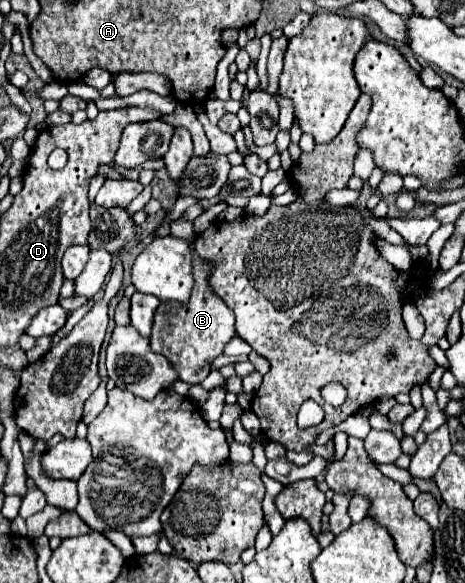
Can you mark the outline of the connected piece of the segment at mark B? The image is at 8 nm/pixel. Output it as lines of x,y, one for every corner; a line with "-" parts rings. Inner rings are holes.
192,249
192,255
194,255
194,281
196,283
194,283
190,301
186,305
176,303
176,301
160,303
160,307
156,309
156,315
154,315
154,327
152,327
152,335
150,335
152,351
164,355
170,361
170,365
174,365
174,369
178,369
178,379
184,383
190,383
190,385
202,383
208,377
208,373
212,371
212,361
224,353
224,345
236,335
234,333
234,313
230,313
226,303
222,303
222,299
218,299
208,285
208,271
210,271
208,263
202,261
194,253
194,249

